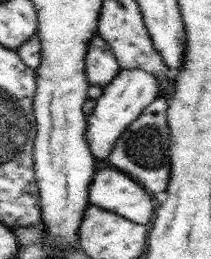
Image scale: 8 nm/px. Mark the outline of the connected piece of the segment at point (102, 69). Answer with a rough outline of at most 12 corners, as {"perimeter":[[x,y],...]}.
{"perimeter":[[95,34],[88,43],[86,74],[105,88],[120,72],[108,43]]}

